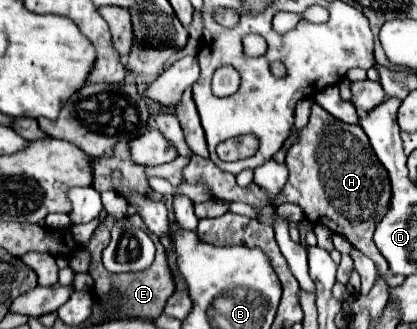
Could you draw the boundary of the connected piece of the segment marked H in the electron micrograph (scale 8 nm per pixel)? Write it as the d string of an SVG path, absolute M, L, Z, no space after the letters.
M313 104L309 122L299 130L299 138L289 148L285 162L289 168L289 180L281 188L275 204L293 202L301 206L309 222L323 224L331 232L345 236L357 250L375 262L381 276L387 276L389 266L375 248L373 232L389 208L391 186L387 170L375 160L363 128L359 128L359 124L339 122L319 104Z

